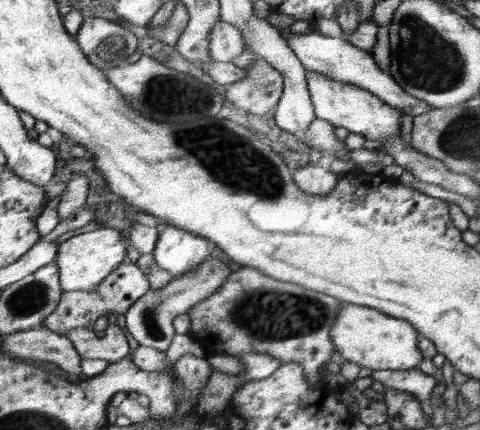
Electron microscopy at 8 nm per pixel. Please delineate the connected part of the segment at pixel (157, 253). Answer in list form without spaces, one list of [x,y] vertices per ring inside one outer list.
[[[168,224],[159,234],[152,256],[158,266],[172,274],[172,278],[180,277],[188,271],[194,272],[209,256],[208,241],[200,235]]]

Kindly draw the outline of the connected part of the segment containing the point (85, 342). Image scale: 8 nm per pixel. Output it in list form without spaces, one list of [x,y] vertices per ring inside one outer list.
[[[103,322],[104,337],[97,337],[95,328],[77,326],[63,334],[70,339],[80,358],[102,358],[113,364],[122,357],[130,355],[130,346],[120,327]]]

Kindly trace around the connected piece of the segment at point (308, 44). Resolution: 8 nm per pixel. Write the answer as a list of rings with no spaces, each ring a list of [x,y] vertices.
[[[289,28],[284,31],[283,34],[280,31],[281,37],[288,41],[288,46],[294,51],[307,72],[318,72],[318,74],[324,74],[336,82],[354,84],[354,86],[364,88],[364,90],[375,94],[379,100],[400,109],[404,115],[416,116],[433,108],[432,105],[406,94],[389,73],[385,73],[378,67],[370,51],[356,48],[344,38],[332,38],[332,36],[324,36],[324,34],[319,34],[316,31],[300,37],[294,37],[289,32]]]

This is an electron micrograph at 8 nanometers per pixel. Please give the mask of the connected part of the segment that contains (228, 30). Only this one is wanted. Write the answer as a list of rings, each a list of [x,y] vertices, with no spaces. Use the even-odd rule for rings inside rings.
[[[219,21],[215,28],[212,28],[210,46],[208,50],[210,51],[210,57],[212,60],[218,62],[232,62],[236,56],[240,56],[244,50],[243,37],[241,36],[240,30],[237,30],[236,26]]]

